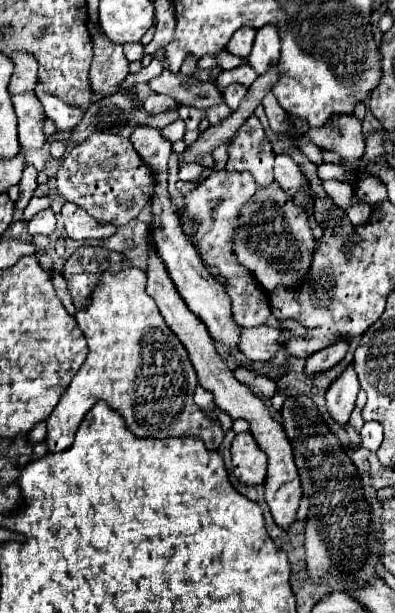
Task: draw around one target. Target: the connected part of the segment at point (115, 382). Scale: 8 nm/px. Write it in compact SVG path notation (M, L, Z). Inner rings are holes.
M129 267L119 273L105 271L101 279L91 297L91 305L75 315L87 339L89 353L47 419L47 451L61 453L69 449L83 417L97 401L105 401L117 411L135 437L197 437L209 451L219 449L223 441L221 425L209 421L193 403L197 383L195 369L187 349L177 335L171 333L155 301L145 293L145 273L137 267Z

